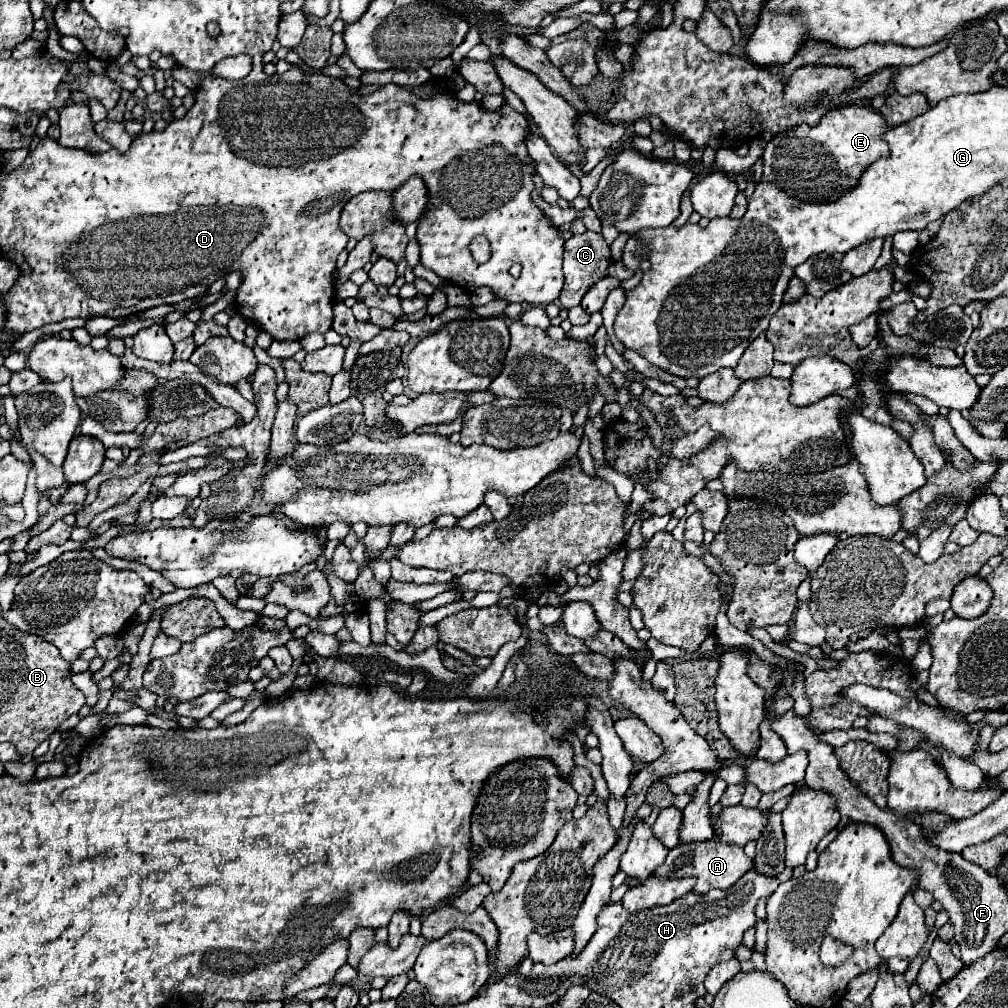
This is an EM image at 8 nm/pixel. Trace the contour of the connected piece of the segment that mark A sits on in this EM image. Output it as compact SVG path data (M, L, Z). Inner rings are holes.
M711 839L711 841L701 841L701 843L689 843L689 845L679 843L677 847L669 851L665 863L653 871L653 877L669 877L669 879L695 877L697 883L693 887L693 893L707 893L709 889L729 889L751 867L753 867L751 859L743 853L739 845L733 845L733 843L725 845Z

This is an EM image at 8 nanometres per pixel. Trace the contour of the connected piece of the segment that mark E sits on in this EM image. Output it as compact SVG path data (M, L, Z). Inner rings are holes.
M845 105L841 109L831 109L827 117L821 117L821 121L815 127L799 125L797 129L789 129L785 133L777 133L763 151L763 179L765 183L779 185L787 195L801 199L801 201L835 201L839 199L847 189L855 187L865 167L869 167L879 157L889 157L889 145L881 139L881 135L887 131L885 119L871 111L869 107L861 105Z

